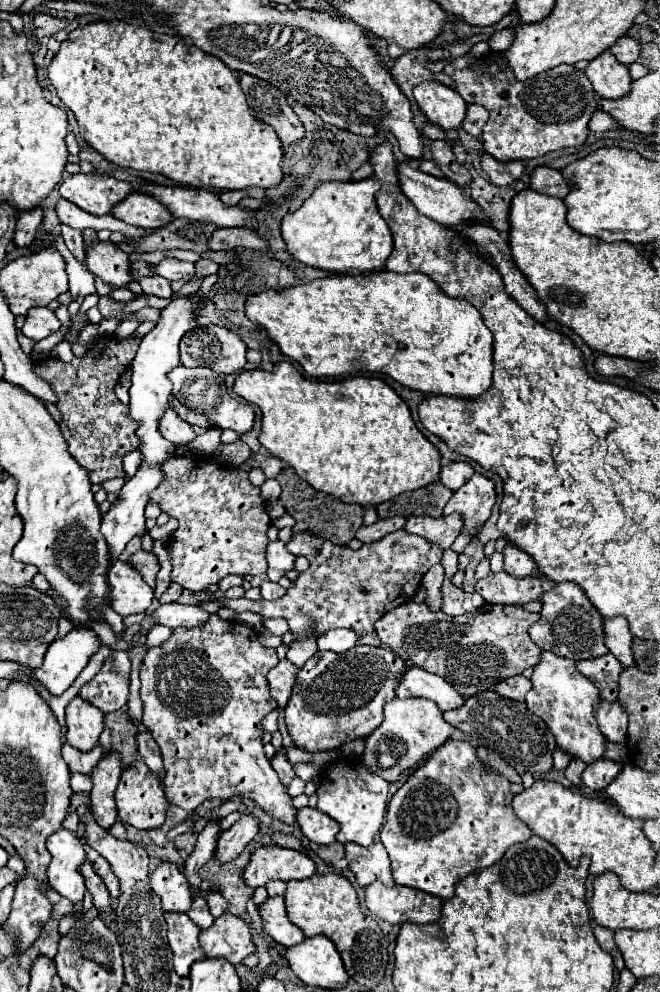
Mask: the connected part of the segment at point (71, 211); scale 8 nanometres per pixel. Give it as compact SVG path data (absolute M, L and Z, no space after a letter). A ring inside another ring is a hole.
M61 198L55 206L57 210L57 216L61 220L61 224L67 224L71 228L77 228L77 230L85 230L85 228L91 228L91 230L101 230L101 228L107 228L111 232L117 232L117 226L121 226L121 220L117 218L111 218L111 216L93 216L93 214L85 214L85 210L73 206L69 200Z

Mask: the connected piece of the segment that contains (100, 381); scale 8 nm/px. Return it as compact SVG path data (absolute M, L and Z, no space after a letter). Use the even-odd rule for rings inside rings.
M105 336L95 342L83 358L61 362L43 358L35 364L35 372L51 384L59 396L60 430L67 441L71 456L91 472L93 484L103 484L111 478L123 478L123 456L137 450L137 424L129 418L129 406L121 404L113 392L121 374L131 368L131 358L137 352L141 336Z

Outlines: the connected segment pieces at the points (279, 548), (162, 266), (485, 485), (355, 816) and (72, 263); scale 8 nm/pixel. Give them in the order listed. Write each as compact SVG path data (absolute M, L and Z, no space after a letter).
M281 540L269 542L267 550L265 550L265 556L267 556L267 578L271 582L277 582L289 570L293 570L295 556L285 548L285 544Z
M165 258L157 266L153 266L157 276L163 276L167 280L191 280L195 276L195 264L191 262L181 262L177 258Z
M473 474L461 490L455 490L449 502L443 508L443 514L461 512L465 516L465 532L471 532L471 538L475 538L475 528L479 524L485 524L485 520L491 516L491 508L495 504L495 482L491 478L485 478L483 474Z
M337 764L325 774L317 788L317 810L325 812L333 820L341 824L341 832L337 836L339 842L355 842L359 846L371 846L375 834L381 830L385 810L387 810L387 794L389 784L367 770L361 764Z
M55 236L55 246L57 250L61 250L63 258L67 260L67 274L69 274L69 292L73 298L79 298L79 296L89 296L89 294L95 294L95 276L89 274L85 270L83 264L79 264L71 254L69 250L65 248L61 236Z

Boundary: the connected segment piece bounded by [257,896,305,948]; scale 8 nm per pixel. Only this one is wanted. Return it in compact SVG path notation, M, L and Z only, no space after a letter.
M269 896L265 900L265 904L261 904L257 908L259 916L261 916L261 922L263 922L263 928L265 932L281 946L289 948L289 946L295 946L295 944L301 944L301 940L305 940L303 932L293 926L287 918L287 912L285 912L285 902L283 902L283 896Z

